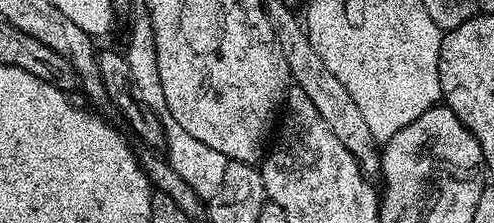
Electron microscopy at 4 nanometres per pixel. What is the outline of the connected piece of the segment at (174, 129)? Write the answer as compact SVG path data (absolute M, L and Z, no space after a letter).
M138 20L138 28L128 28L128 38L130 45L124 48L124 55L130 71L130 86L140 103L162 117L166 135L165 159L172 170L176 170L176 174L180 174L180 178L188 182L188 186L199 198L209 198L216 194L216 190L220 190L220 181L224 179L224 170L228 163L226 156L220 154L220 150L212 150L212 146L204 146L204 142L196 142L196 138L192 138L192 134L188 134L188 130L184 130L184 126L180 126L176 118L169 116L170 111L164 102L164 86L160 86L160 70L156 66L156 38L152 28L146 28L146 20Z

